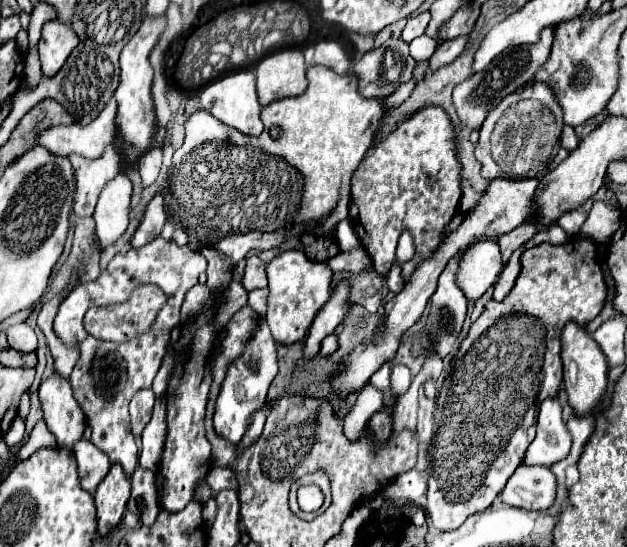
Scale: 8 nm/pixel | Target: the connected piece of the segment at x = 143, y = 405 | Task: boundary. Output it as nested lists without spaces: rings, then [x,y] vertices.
[[[143,389],[133,397],[131,407],[129,407],[133,435],[141,435],[141,431],[149,423],[151,413],[153,413],[153,405],[155,405],[155,393],[151,389]]]

